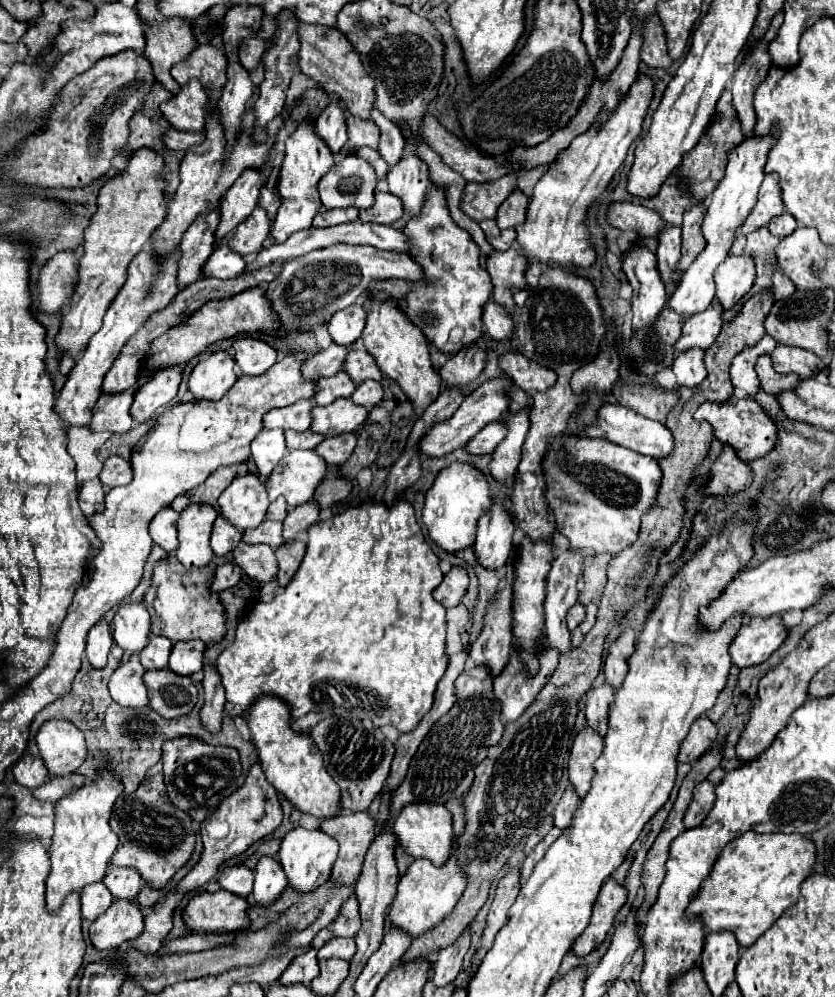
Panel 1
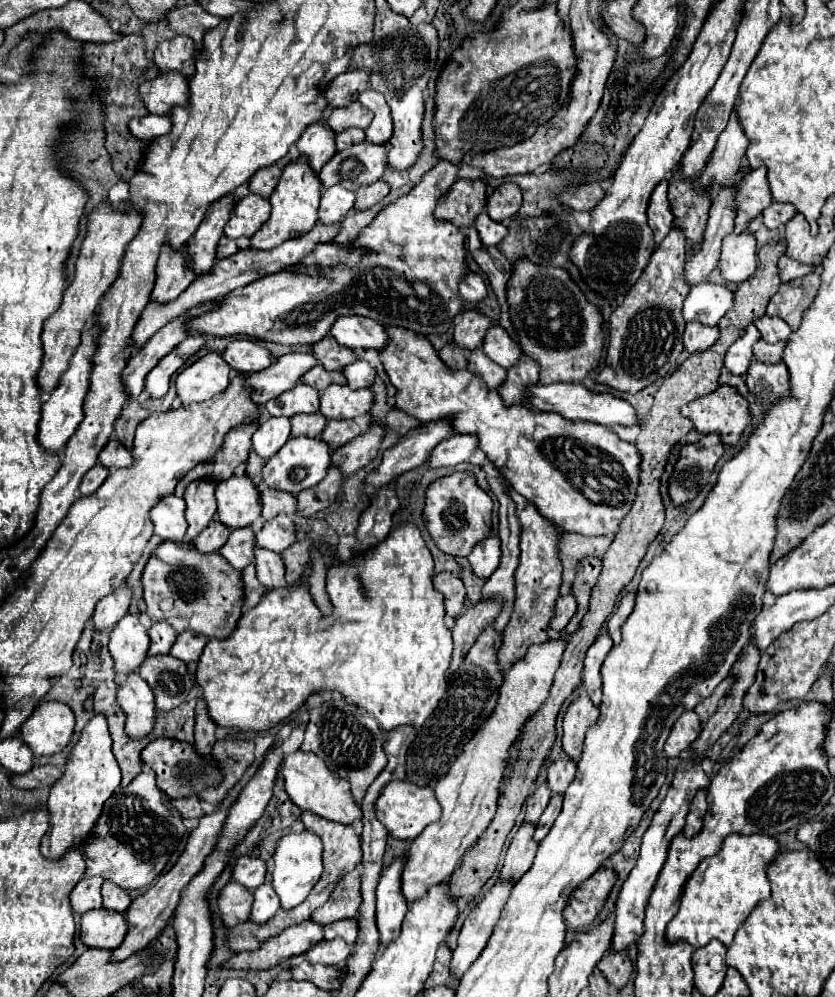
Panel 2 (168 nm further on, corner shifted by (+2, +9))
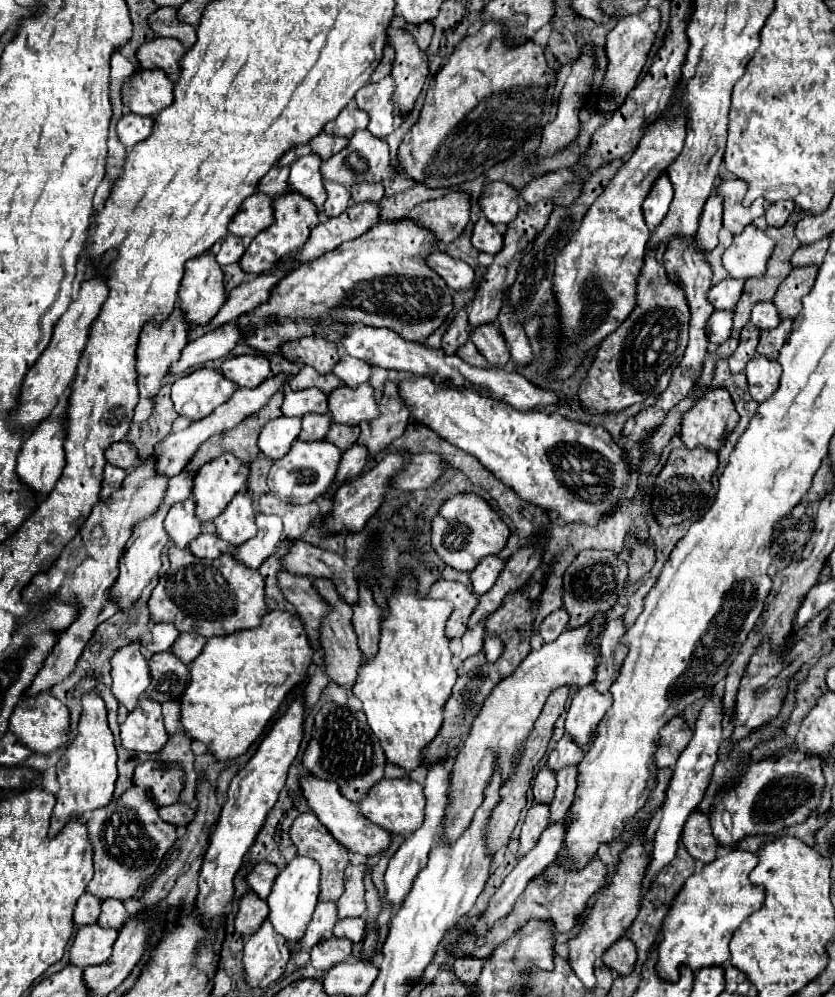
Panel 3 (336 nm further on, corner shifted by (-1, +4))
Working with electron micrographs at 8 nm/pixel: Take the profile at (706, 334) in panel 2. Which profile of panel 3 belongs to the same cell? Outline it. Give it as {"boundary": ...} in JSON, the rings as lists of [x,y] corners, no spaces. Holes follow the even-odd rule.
{"boundary":[[[715,310],[707,320],[707,336],[711,344],[723,344],[731,336],[733,310]]]}

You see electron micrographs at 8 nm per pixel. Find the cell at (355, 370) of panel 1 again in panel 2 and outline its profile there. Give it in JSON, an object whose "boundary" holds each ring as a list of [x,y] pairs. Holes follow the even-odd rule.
{"boundary":[[[326,335],[322,341],[314,343],[312,345],[312,353],[322,363],[322,367],[330,369],[330,371],[342,371],[344,365],[348,365],[348,363],[358,359],[354,355],[354,351],[350,351],[346,347],[340,347],[334,341],[334,337],[330,337],[330,335]]]}

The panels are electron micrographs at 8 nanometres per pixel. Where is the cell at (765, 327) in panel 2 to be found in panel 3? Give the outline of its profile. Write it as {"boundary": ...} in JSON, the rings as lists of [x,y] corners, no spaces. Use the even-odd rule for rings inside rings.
{"boundary":[[[759,302],[751,312],[751,322],[761,330],[769,330],[769,328],[775,328],[777,322],[781,320],[773,302]]]}

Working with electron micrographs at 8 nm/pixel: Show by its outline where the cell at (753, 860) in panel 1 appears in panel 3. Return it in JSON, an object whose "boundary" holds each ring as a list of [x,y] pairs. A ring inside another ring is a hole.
{"boundary":[[[727,850],[713,862],[705,864],[701,872],[687,878],[683,888],[673,900],[669,914],[661,924],[663,938],[659,942],[657,972],[665,980],[677,980],[679,966],[689,964],[691,970],[703,966],[717,966],[729,960],[729,942],[741,922],[763,906],[765,890],[749,880],[751,870],[759,858],[745,850]]]}

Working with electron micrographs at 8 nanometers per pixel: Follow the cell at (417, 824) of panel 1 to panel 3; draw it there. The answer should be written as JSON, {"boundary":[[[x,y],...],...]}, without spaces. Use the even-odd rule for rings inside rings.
{"boundary":[[[399,778],[399,780],[381,780],[373,790],[369,790],[367,798],[361,800],[359,808],[365,818],[369,818],[373,824],[389,830],[391,834],[409,834],[415,832],[421,822],[425,820],[425,804],[427,798],[423,794],[423,786],[417,784],[411,778]]]}

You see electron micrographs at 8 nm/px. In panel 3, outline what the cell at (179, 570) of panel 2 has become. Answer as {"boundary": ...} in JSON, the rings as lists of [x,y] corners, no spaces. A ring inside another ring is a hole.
{"boundary":[[[171,548],[167,556],[171,566],[159,578],[157,586],[151,592],[149,612],[155,624],[171,622],[177,626],[179,632],[195,632],[179,634],[177,642],[173,644],[173,654],[177,654],[181,662],[189,666],[189,662],[193,662],[201,654],[205,642],[213,636],[229,636],[233,632],[255,628],[261,624],[267,606],[263,594],[265,584],[257,570],[249,570],[237,564],[237,560],[231,558],[231,552],[223,554],[217,560],[201,560],[193,556],[189,548]]]}

